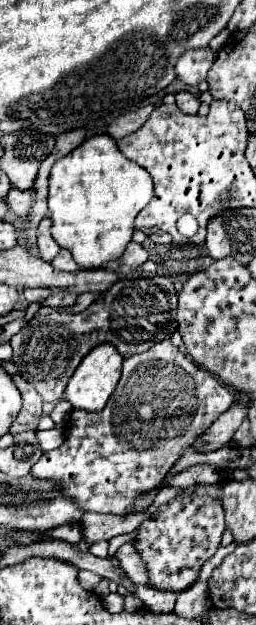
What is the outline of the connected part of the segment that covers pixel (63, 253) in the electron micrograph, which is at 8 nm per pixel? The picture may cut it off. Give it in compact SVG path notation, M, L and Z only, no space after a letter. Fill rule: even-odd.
M60 250L60 252L58 252L58 256L56 256L50 264L52 264L52 266L56 266L58 270L68 270L68 272L78 270L78 266L76 266L76 262L72 260L72 256L70 256L70 252L68 252L68 250Z

